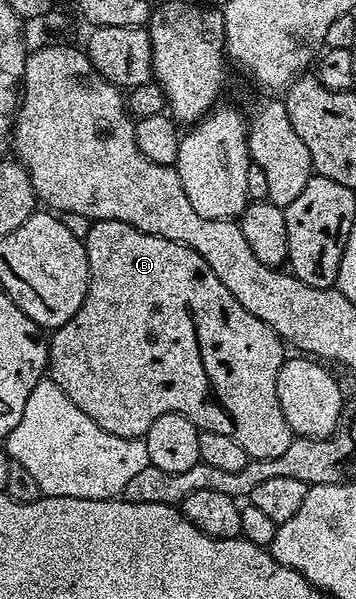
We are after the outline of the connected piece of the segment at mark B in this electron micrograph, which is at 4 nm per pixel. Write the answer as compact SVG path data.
M114 219L94 221L91 225L91 233L87 233L83 242L89 262L87 297L75 313L75 317L71 317L71 321L56 328L48 340L48 378L52 379L55 385L59 385L59 389L63 389L63 393L67 393L67 397L71 397L71 401L75 401L75 405L79 405L79 409L83 409L83 413L87 413L87 417L95 421L95 425L107 429L107 433L115 437L142 438L147 433L147 429L155 425L155 417L163 417L163 413L179 413L192 421L201 431L223 433L226 437L239 441L239 445L247 449L250 459L283 457L283 453L287 453L287 449L293 444L295 436L287 425L287 417L283 417L283 405L279 405L277 382L279 369L287 358L287 347L275 333L275 329L259 321L259 317L247 313L247 309L243 309L243 305L235 301L231 289L227 289L223 281L215 277L211 265L207 265L207 261L203 261L203 257L199 257L199 253L195 253L195 249L191 249L186 243L176 243L167 237L143 233L123 221Z

